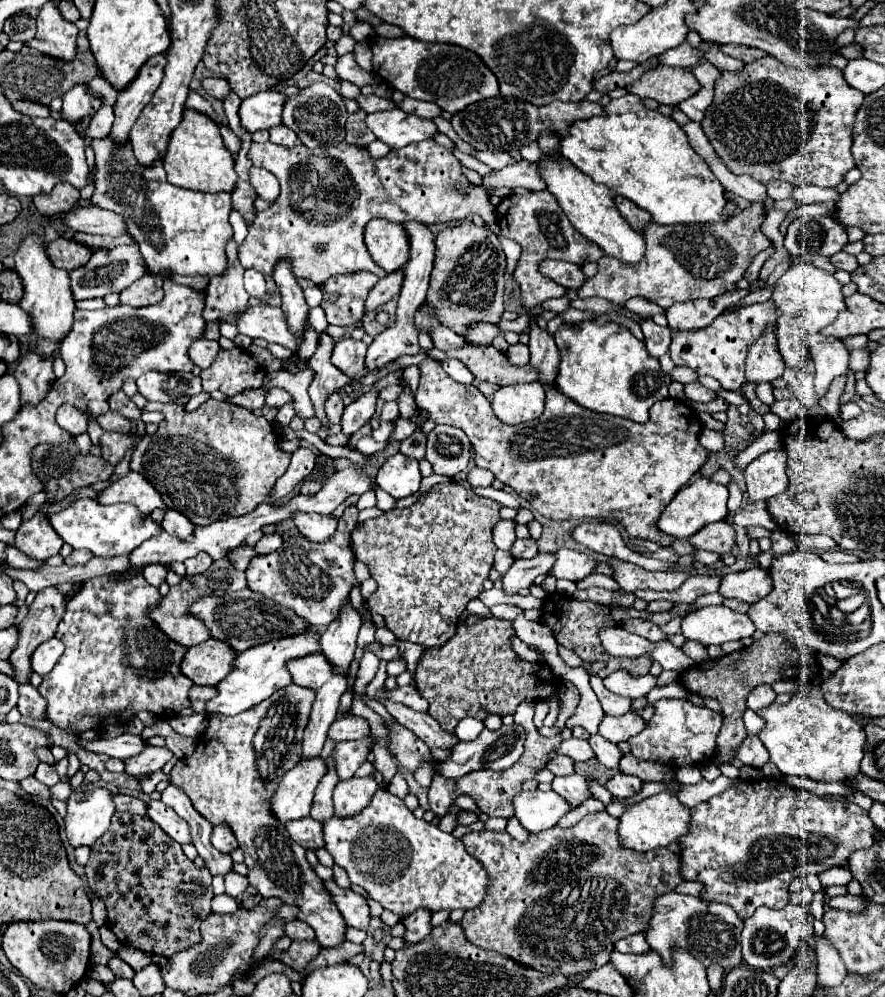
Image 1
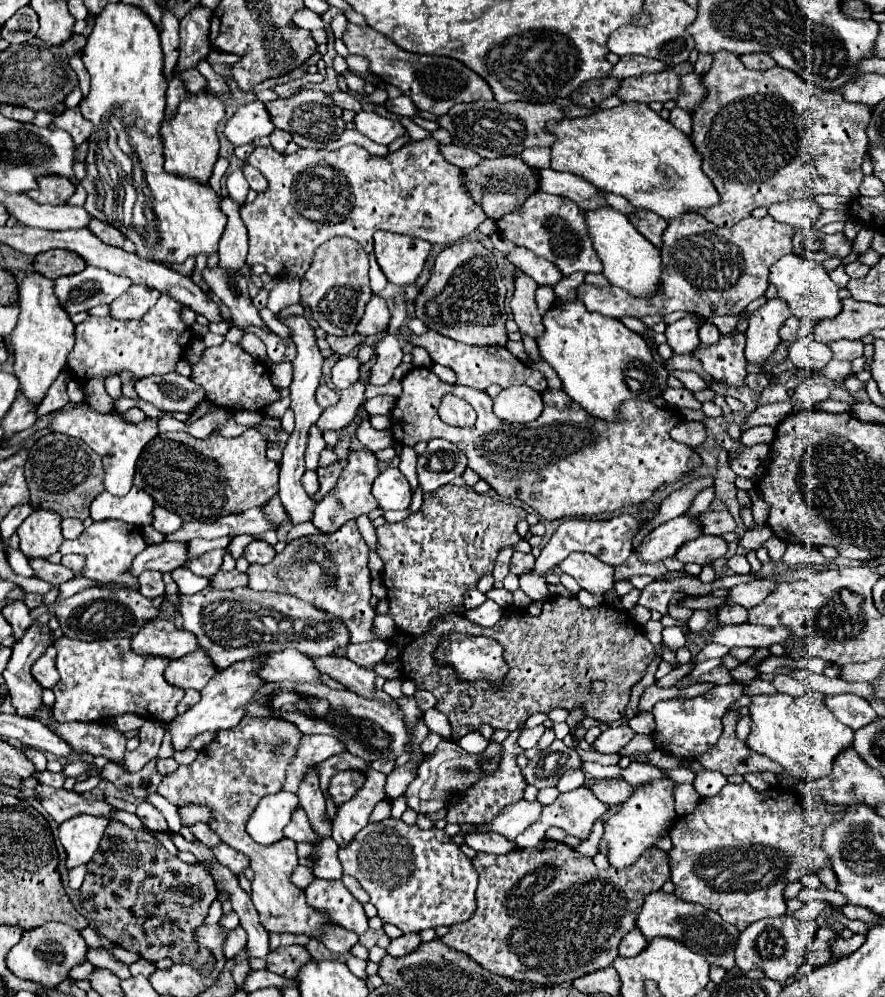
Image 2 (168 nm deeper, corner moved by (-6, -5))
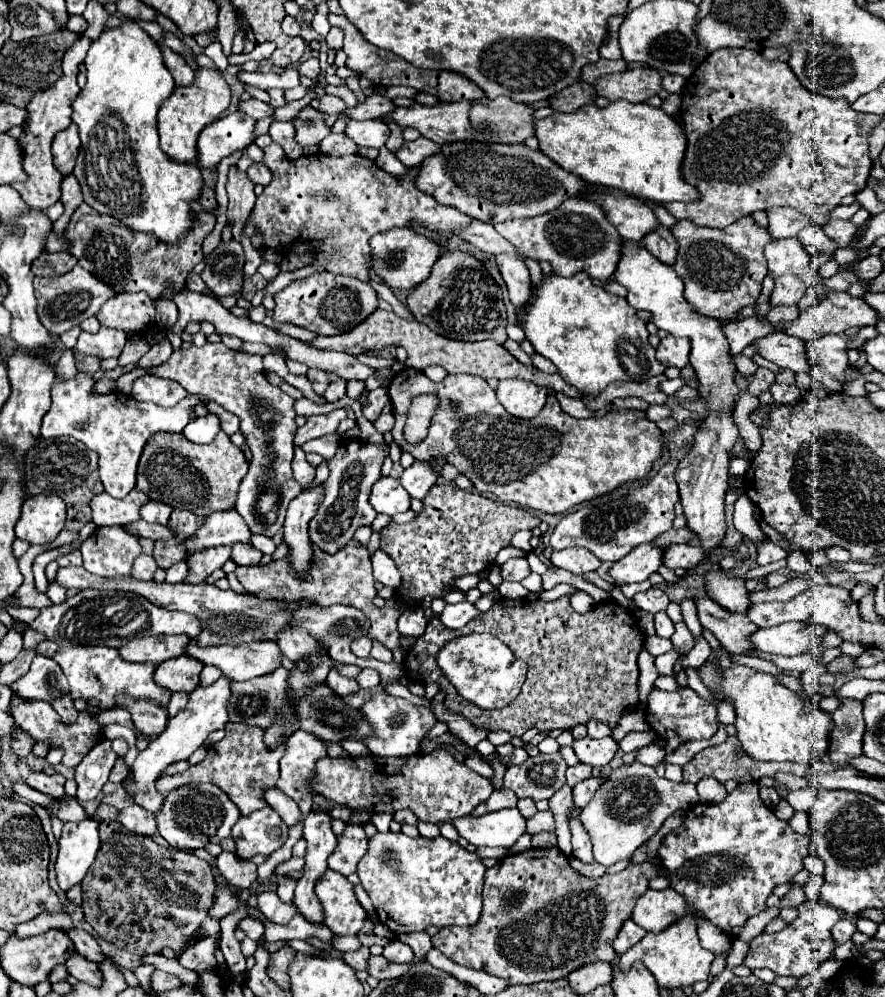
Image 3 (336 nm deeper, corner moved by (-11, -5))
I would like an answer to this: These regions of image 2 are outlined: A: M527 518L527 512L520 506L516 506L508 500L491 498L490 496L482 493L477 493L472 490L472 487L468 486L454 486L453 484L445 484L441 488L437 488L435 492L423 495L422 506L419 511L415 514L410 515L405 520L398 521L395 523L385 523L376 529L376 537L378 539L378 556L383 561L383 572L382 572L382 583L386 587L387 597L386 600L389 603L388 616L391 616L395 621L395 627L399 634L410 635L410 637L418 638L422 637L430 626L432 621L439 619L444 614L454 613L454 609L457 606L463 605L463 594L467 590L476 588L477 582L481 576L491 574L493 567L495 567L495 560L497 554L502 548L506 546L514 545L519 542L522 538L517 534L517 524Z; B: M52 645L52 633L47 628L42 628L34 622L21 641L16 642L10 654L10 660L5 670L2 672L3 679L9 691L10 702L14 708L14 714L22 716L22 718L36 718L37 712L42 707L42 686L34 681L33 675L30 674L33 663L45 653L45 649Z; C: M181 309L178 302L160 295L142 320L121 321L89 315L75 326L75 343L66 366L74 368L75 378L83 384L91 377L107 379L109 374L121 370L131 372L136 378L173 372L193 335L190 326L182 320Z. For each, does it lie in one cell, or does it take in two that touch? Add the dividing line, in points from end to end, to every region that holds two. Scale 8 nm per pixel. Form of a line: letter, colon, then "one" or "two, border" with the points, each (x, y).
A: one
B: one
C: one

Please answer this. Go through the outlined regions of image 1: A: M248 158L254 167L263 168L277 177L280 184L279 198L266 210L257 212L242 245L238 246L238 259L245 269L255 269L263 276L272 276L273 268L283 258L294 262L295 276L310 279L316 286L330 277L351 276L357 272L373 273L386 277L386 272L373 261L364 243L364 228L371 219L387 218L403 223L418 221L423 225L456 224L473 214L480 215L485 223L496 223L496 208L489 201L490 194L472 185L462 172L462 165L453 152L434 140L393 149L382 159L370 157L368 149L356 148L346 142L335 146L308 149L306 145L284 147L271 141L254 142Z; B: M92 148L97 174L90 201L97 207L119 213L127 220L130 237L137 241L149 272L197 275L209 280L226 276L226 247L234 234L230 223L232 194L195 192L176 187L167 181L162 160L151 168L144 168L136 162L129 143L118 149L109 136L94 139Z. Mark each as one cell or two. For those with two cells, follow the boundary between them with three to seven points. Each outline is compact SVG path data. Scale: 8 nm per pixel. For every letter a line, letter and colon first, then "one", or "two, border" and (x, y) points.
A: one
B: one

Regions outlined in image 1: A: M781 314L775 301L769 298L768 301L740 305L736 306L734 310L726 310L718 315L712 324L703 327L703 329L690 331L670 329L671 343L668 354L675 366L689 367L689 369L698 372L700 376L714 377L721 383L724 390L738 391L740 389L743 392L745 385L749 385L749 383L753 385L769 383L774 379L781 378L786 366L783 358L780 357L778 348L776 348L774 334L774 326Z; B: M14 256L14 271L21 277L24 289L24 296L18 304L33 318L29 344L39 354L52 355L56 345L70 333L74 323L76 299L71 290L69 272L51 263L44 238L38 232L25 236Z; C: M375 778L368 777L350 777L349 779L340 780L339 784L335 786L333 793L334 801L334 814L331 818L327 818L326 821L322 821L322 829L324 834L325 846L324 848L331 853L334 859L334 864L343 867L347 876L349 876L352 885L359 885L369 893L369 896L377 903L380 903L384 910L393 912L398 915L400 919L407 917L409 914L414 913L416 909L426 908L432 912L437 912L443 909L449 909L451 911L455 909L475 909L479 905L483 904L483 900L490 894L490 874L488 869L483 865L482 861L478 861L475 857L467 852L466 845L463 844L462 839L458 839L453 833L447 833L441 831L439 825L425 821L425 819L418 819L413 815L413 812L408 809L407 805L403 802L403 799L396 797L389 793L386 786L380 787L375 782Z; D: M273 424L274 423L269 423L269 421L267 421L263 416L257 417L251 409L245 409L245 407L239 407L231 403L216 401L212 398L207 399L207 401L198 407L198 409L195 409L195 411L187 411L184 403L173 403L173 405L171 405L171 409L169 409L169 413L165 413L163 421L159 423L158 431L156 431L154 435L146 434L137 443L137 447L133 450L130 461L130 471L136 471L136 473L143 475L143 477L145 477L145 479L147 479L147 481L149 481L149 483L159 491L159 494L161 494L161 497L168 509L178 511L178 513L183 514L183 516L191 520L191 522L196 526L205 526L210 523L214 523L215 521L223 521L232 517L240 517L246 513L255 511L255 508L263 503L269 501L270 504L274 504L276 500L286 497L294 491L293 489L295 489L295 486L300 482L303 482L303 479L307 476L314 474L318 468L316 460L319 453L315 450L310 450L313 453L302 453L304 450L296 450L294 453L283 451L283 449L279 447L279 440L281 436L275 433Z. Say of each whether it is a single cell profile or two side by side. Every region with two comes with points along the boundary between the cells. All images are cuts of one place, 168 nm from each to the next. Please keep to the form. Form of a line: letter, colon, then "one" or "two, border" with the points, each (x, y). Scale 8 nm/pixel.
A: two, border (773, 326), (771, 325), (748, 349), (744, 361), (743, 383), (740, 388)
B: one
C: two, border (379, 786), (373, 793), (369, 803), (357, 813), (347, 816), (333, 814)
D: two, border (292, 453), (286, 469), (275, 482), (273, 490), (269, 494), (269, 500)

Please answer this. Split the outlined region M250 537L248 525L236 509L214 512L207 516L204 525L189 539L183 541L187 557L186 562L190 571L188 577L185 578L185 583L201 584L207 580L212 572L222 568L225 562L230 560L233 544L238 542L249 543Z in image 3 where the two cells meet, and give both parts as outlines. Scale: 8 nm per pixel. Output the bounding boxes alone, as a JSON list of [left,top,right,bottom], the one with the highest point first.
[[183,510,250,557],[185,545,232,584]]

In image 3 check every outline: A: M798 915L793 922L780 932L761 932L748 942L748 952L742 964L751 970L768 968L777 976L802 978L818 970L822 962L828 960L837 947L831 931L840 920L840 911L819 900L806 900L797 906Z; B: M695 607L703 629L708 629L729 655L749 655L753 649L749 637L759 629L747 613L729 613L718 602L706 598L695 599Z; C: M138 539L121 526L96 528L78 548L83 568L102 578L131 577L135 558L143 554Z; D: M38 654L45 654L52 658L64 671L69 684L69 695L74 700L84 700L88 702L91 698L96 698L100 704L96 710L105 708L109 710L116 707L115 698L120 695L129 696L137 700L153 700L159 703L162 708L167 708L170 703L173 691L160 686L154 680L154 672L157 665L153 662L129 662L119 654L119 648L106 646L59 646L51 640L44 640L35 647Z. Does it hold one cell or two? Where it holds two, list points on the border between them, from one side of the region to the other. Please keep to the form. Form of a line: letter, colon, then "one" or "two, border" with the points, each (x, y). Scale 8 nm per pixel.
A: one
B: one
C: one
D: one

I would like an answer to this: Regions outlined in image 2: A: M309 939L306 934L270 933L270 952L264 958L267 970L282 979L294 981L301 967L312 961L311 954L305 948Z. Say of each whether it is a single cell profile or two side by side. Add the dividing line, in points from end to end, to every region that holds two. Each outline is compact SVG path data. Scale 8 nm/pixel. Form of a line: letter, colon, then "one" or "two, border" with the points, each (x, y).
A: two, border (304, 947), (297, 944), (288, 944), (270, 950)

